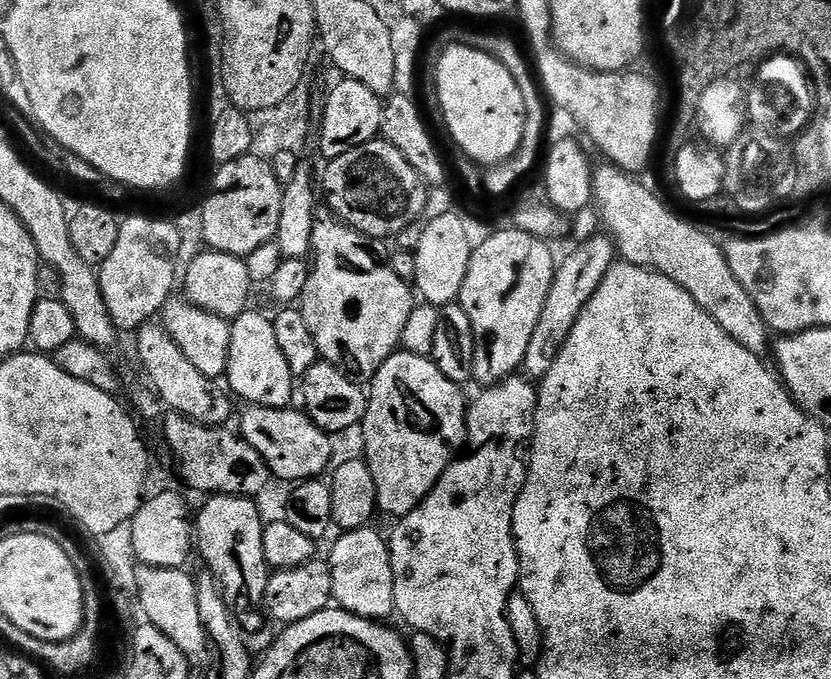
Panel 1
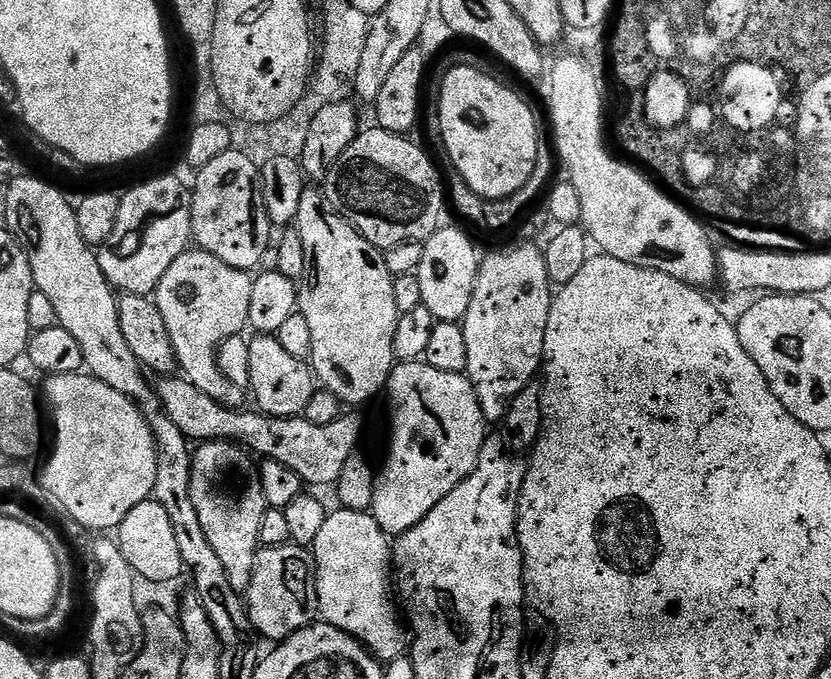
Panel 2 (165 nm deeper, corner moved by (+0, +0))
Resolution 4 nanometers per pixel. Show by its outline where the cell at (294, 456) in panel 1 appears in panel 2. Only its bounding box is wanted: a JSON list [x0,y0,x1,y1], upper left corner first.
[154,250,252,409]

